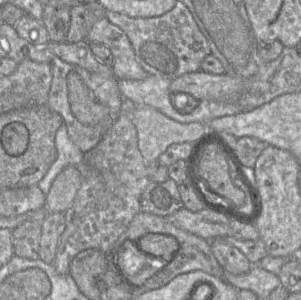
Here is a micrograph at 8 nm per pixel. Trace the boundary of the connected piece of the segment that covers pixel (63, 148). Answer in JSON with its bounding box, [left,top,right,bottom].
[37,123,85,195]

